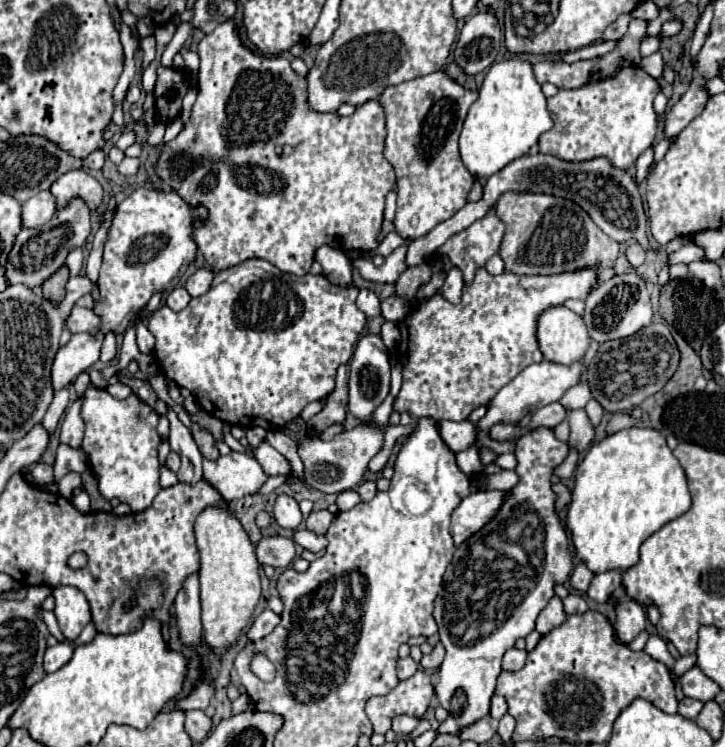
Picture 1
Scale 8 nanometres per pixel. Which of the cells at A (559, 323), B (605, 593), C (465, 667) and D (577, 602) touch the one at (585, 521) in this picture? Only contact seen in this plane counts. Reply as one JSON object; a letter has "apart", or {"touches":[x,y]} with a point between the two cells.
{"A":"apart","B":{"touches":[608,571]},"C":{"touches":[569,538]},"D":"apart"}

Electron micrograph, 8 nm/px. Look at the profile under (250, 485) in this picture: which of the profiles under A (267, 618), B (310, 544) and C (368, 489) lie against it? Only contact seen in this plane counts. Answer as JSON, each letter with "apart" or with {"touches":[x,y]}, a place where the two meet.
{"A":"apart","B":"apart","C":"apart"}

